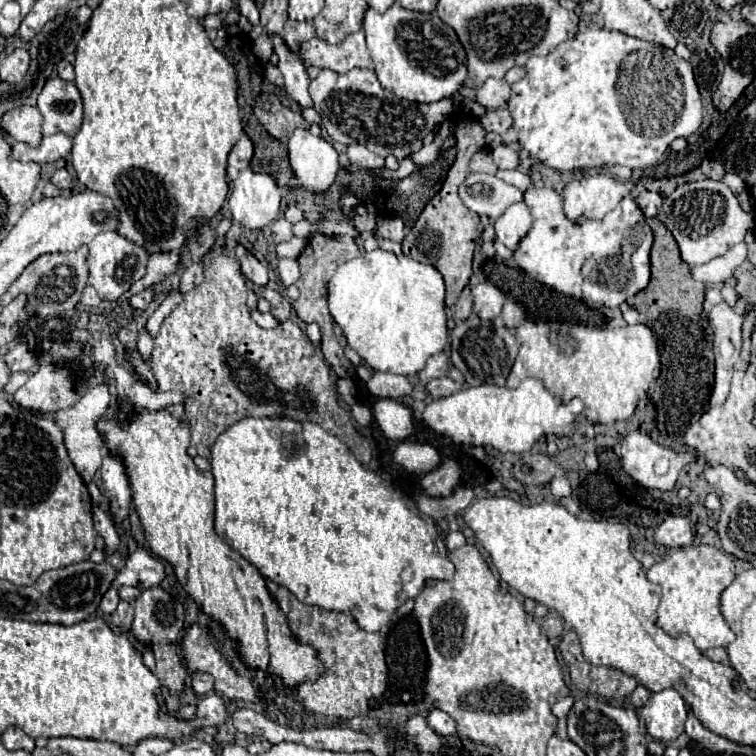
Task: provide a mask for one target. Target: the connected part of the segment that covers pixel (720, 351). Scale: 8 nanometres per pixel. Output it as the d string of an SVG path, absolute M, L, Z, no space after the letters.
M726 302L712 306L708 312L710 324L714 330L714 354L716 354L716 370L714 370L714 388L710 394L710 406L722 404L730 392L732 366L740 356L742 348L742 316L738 316Z

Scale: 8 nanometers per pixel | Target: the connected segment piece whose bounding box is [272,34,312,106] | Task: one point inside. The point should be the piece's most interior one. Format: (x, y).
(293, 70)

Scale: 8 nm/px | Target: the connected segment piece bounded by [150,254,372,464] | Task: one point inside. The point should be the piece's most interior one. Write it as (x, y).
(209, 348)

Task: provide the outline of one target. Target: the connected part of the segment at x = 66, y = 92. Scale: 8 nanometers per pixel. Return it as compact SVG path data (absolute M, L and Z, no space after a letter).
M50 78L38 96L38 110L44 116L42 132L46 136L58 130L74 136L82 124L82 98L74 82Z

